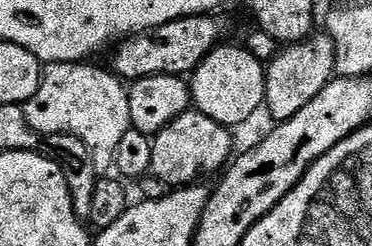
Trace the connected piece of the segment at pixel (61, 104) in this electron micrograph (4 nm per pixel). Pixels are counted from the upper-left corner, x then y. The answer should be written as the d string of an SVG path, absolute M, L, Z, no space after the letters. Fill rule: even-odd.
M50 63L45 66L42 83L38 88L36 106L38 121L33 127L43 138L68 135L80 139L92 155L92 163L100 175L115 168L118 148L130 124L130 94L127 86L113 72L105 73L94 63Z

